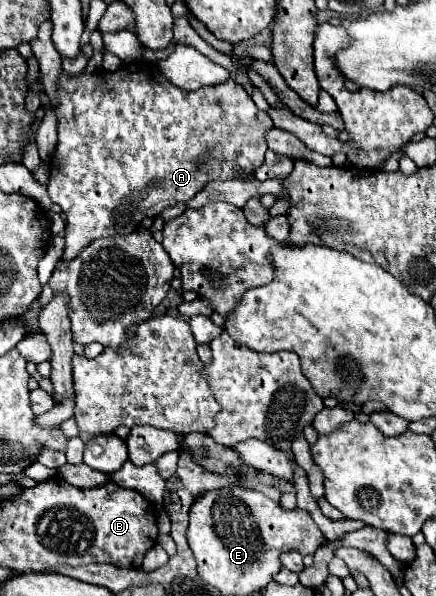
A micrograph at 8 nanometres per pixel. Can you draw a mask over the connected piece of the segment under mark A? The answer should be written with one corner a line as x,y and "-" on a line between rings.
134,61
134,63
124,63
118,71
108,73
108,71
96,71
92,75
76,75
70,77
66,73
60,75
58,81
60,87
60,105
56,109
58,115
58,145
56,151
50,159
50,183
48,183
48,193
52,203
60,205
62,211
66,213
66,249
64,249
64,257
76,257
76,253
80,253
80,249
84,245
88,245
94,239
100,237
114,237
114,235
128,235
132,231
136,231
142,223
144,217
154,217
158,213
162,213
168,205
174,205
178,201
190,201
198,191
204,189
206,183
210,181
218,181
218,179
232,179
236,169
246,169
248,173
252,173
252,169
256,169
256,165
264,163
264,153
266,153
266,133
268,129
274,127
272,119
262,113
252,97
244,91
242,85
234,83
234,81
226,81
224,85
212,85
208,89
198,89
198,91
182,91
176,89
164,75
158,73
154,63
148,61

